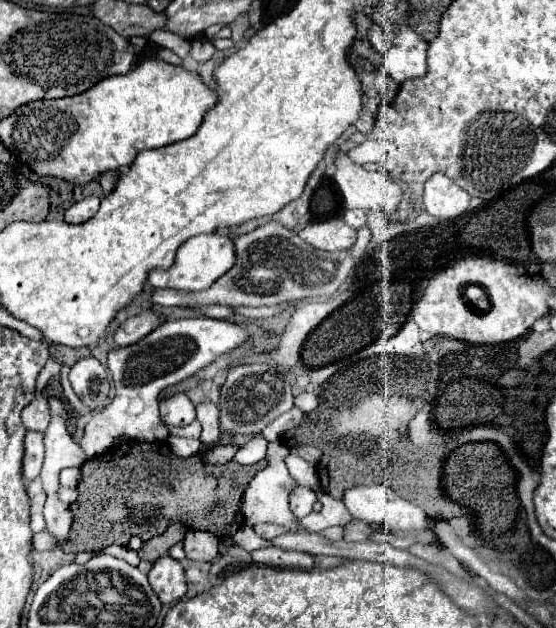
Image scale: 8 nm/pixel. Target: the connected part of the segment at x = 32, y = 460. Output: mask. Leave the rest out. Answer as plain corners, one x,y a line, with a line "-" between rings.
26,432
24,436
24,458
22,458
22,476
34,480
42,470
44,460
44,442
40,432

